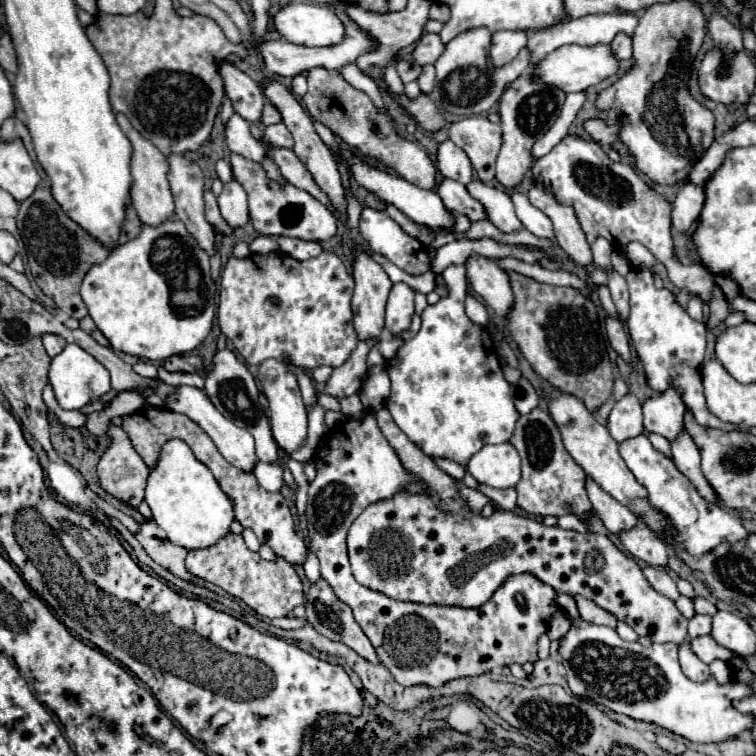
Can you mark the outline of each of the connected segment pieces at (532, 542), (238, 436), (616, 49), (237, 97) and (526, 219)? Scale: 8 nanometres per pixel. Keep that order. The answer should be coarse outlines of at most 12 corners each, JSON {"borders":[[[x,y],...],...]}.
{"borders":[[[375,419],[433,495],[369,505],[347,535],[357,583],[475,609],[511,573],[593,599],[655,643],[687,619],[607,535],[503,509]],[[195,387],[165,399],[171,411],[203,427],[219,453],[245,473],[255,469],[255,441],[227,421]],[[619,33],[611,41],[615,57],[631,59],[631,39]],[[217,61],[233,109],[259,123],[261,87],[231,61]],[[513,193],[515,213],[535,237],[555,243],[553,225],[523,193]]]}

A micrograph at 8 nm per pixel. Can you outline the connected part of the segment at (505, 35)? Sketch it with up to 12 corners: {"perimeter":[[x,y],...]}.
{"perimeter":[[497,31],[491,63],[503,67],[527,45],[525,31]]}

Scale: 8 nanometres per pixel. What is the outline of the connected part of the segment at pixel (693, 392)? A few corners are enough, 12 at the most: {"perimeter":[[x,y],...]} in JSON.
{"perimeter":[[649,269],[625,277],[631,345],[647,385],[675,387],[701,427],[741,431],[705,407],[705,323]]}

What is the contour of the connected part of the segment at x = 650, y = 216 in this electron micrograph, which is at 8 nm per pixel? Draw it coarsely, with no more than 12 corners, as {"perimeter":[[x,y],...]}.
{"perimeter":[[567,135],[533,179],[573,205],[589,243],[645,245],[709,301],[705,267],[675,257],[671,205],[633,167]]}

